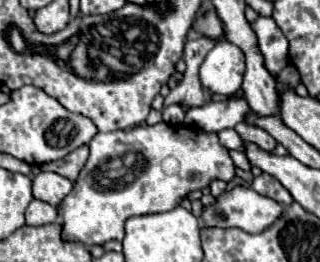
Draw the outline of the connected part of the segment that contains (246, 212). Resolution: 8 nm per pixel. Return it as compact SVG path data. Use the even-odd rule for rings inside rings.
M237 186L225 192L209 208L203 208L205 226L241 228L249 234L267 230L277 218L281 218L283 206L267 196L257 194L251 188Z

